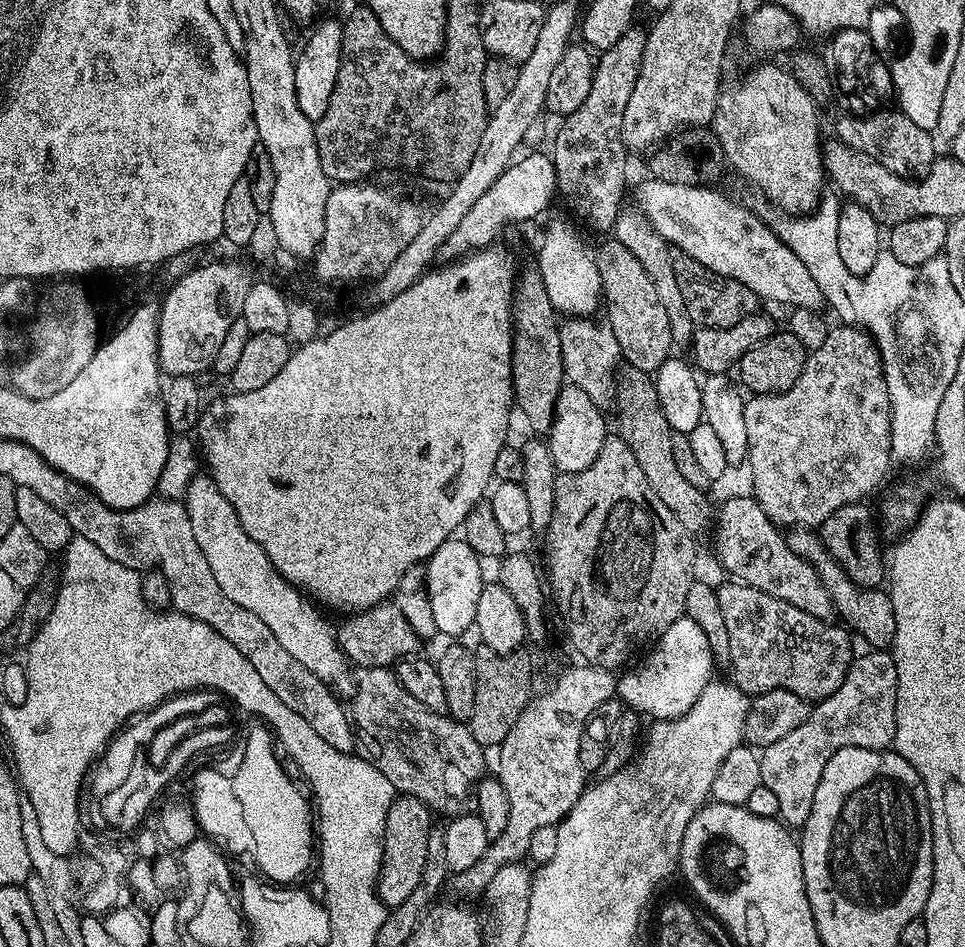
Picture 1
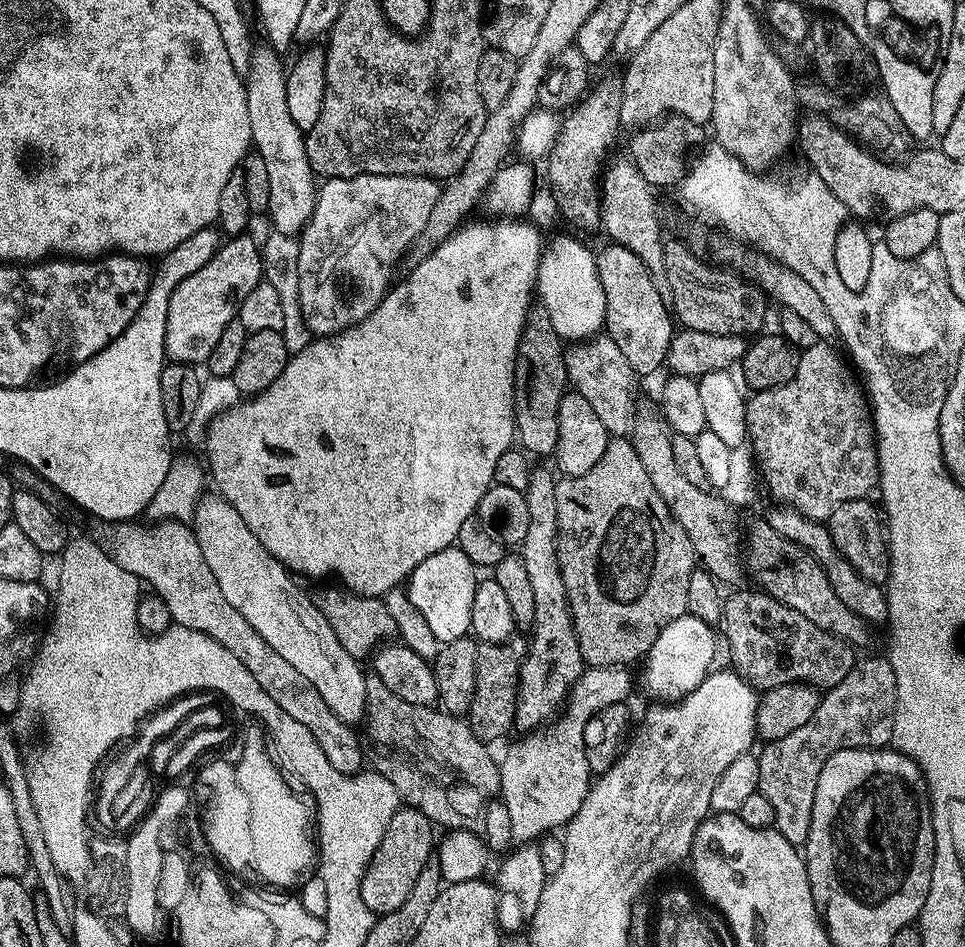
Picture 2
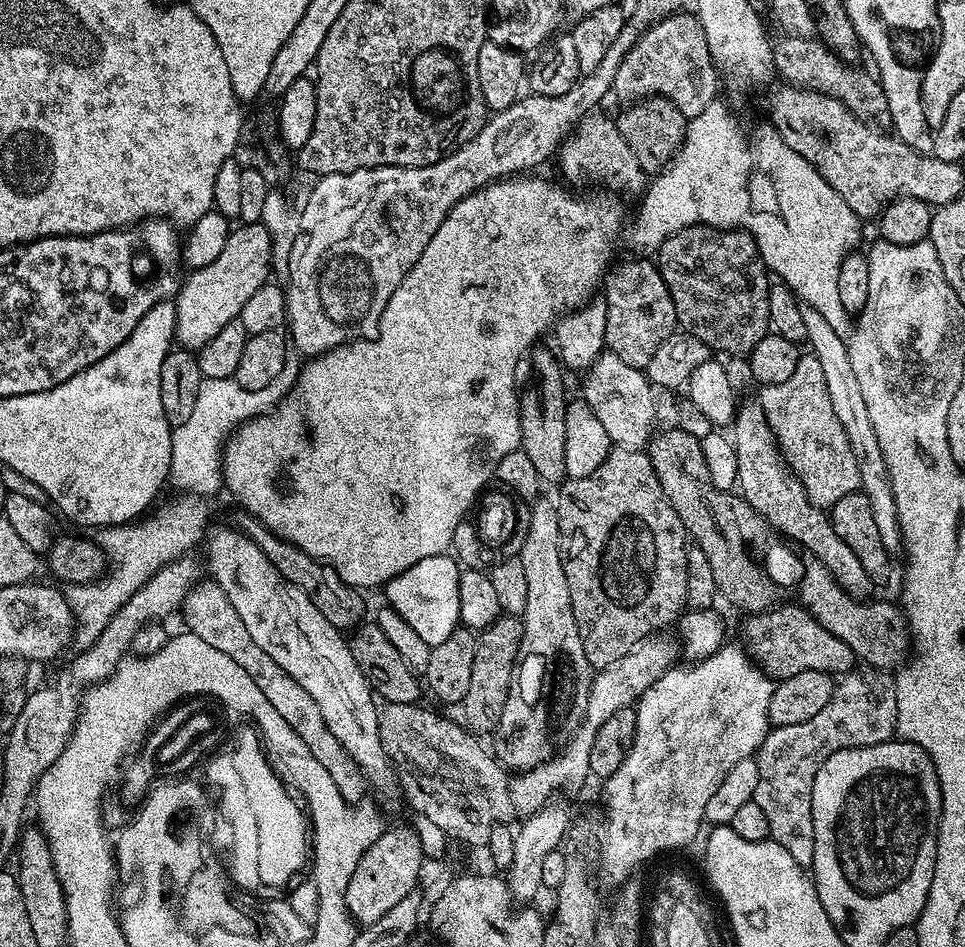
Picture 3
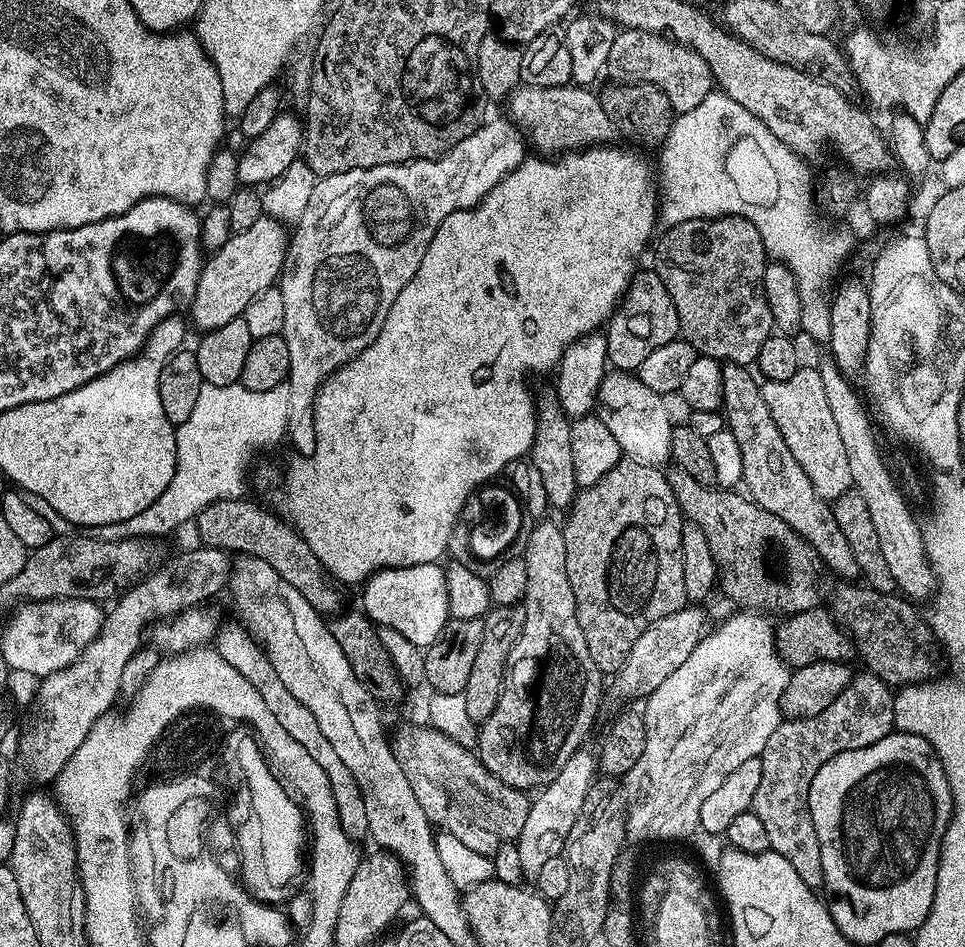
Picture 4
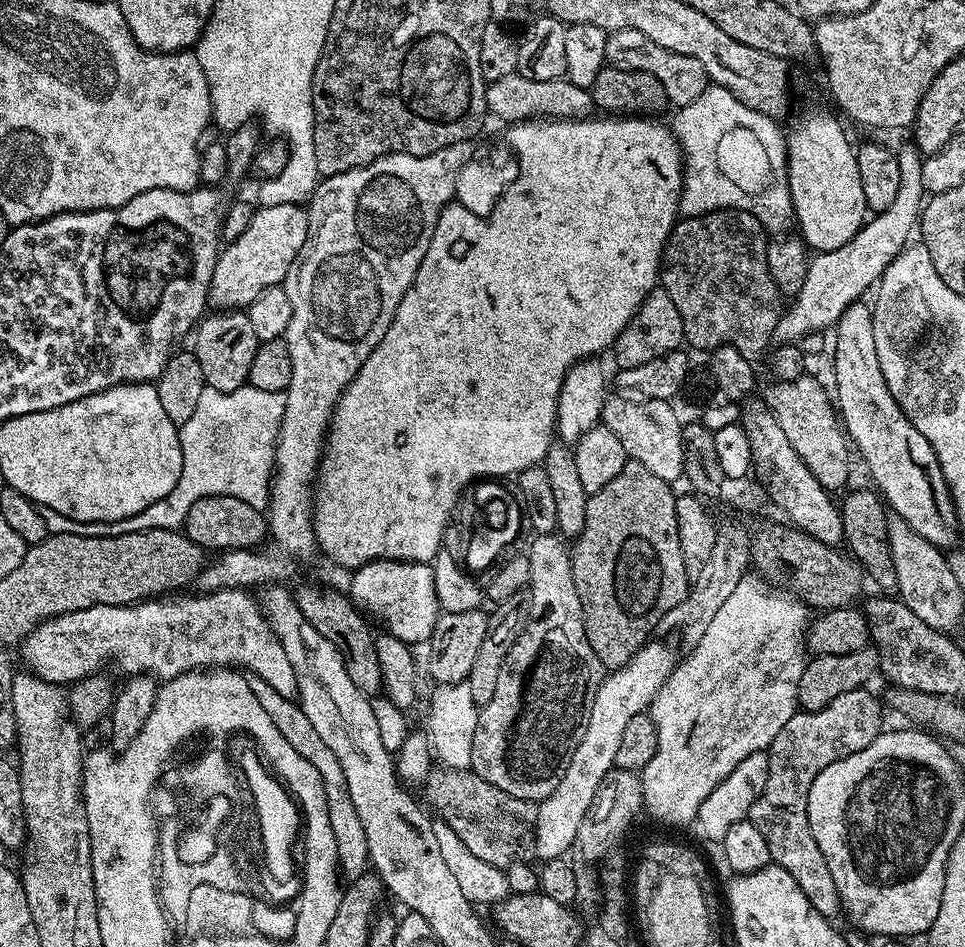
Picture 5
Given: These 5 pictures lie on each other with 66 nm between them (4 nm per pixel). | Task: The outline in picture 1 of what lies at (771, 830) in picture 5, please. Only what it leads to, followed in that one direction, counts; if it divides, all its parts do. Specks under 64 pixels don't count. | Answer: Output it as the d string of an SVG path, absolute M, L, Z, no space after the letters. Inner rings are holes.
M887 659L872 660L861 668L854 662L846 670L842 686L819 701L798 730L759 753L762 787L778 800L779 819L789 829L803 829L814 806L814 790L818 790L822 770L838 750L869 748L882 752L892 748L896 733L897 686L898 674Z

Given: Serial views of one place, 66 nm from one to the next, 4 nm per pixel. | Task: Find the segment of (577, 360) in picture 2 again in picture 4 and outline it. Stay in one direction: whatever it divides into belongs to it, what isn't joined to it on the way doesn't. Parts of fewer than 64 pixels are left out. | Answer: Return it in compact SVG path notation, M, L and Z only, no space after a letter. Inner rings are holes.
M612 370L607 373L596 395L595 415L606 422L625 457L655 468L672 459L672 430L674 419L664 405L665 397L650 390L631 372Z

